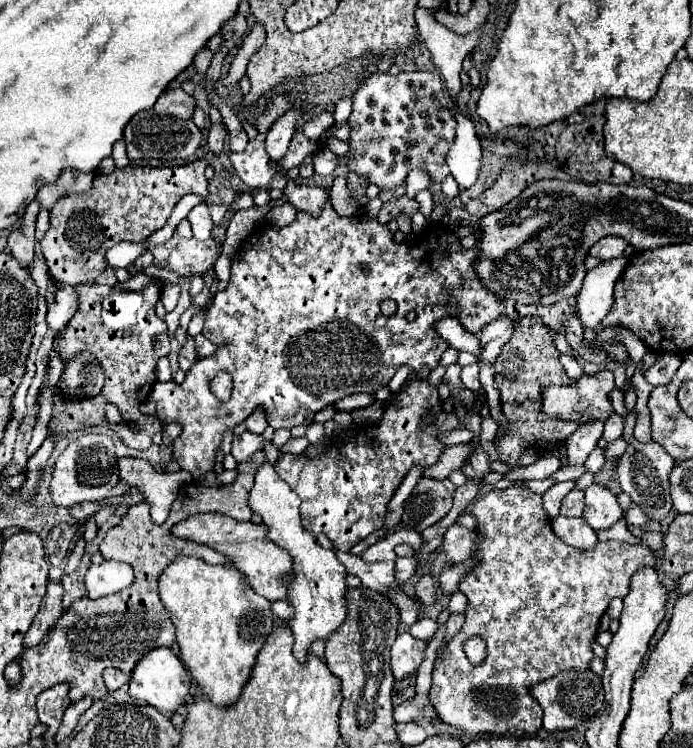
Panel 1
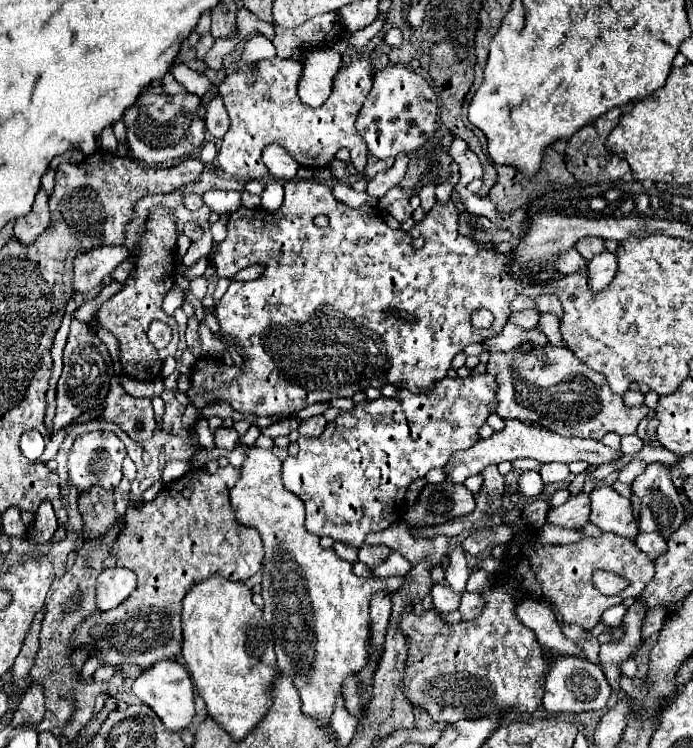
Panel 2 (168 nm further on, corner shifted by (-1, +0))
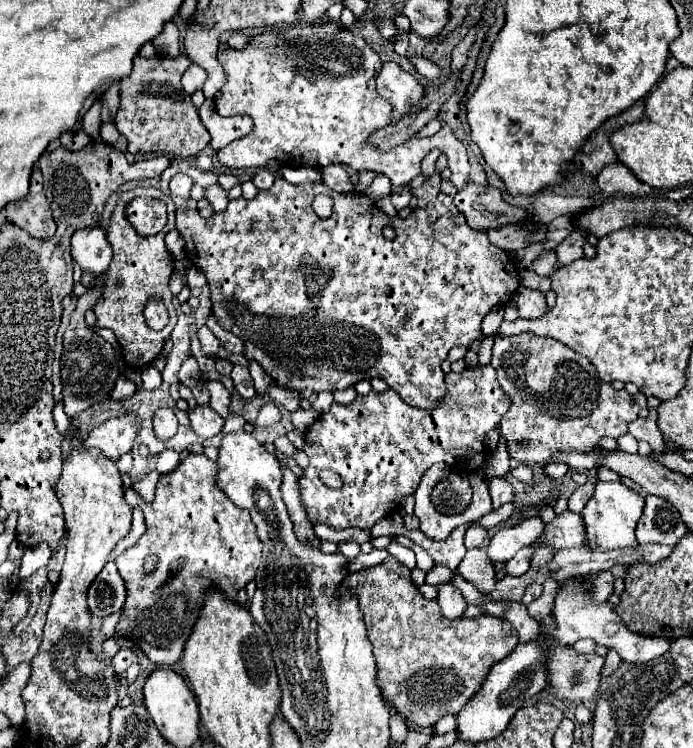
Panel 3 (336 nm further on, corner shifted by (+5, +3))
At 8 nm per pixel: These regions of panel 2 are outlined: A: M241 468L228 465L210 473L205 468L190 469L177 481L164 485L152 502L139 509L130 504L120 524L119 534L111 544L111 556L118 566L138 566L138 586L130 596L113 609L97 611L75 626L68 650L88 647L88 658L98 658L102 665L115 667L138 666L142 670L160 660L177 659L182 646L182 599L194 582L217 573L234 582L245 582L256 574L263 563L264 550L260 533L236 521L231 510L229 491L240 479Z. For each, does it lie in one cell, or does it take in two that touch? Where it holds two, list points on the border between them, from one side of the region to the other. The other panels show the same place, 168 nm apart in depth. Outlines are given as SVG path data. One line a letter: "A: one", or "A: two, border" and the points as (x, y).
A: one

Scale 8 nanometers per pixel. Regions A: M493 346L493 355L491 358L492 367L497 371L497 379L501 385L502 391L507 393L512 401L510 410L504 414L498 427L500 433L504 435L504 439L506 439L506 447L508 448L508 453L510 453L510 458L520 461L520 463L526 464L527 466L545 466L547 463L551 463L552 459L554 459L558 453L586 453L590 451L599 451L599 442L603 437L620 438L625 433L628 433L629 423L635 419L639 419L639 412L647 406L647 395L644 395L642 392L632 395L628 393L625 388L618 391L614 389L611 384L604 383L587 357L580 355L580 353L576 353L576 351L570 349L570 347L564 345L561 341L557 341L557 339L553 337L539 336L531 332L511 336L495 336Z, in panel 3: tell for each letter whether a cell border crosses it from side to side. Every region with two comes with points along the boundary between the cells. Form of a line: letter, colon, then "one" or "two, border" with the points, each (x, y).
A: one

